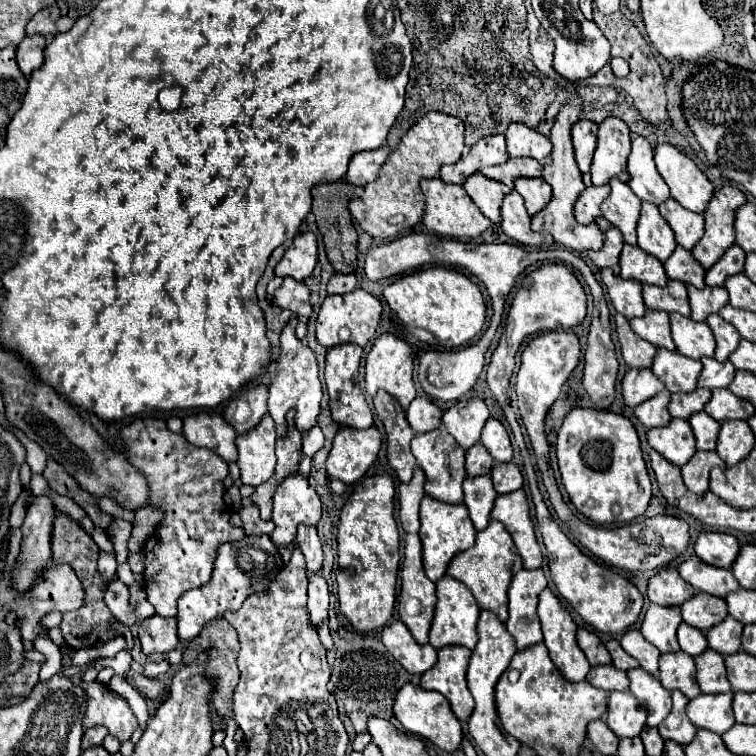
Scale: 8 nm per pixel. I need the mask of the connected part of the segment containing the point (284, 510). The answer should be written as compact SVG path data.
M291 475L285 479L273 497L273 523L277 525L271 541L277 547L295 543L301 523L315 527L321 521L321 501L305 477Z

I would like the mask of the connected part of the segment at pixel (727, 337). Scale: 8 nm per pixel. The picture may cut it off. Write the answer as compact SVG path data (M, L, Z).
M717 313L707 317L707 325L711 327L715 341L717 341L717 349L715 349L715 359L719 363L725 363L727 357L737 349L741 335L735 331L735 327L731 327L727 321L723 321Z

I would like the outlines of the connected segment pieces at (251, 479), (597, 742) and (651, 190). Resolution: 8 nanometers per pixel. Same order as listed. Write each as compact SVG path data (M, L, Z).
M265 413L261 423L249 433L237 437L237 465L241 469L243 485L257 487L263 485L263 481L271 479L275 471L275 441L275 423L269 413Z
M595 719L587 727L587 737L593 741L593 745L603 753L603 755L617 755L617 743L619 737L601 721Z
M635 137L631 141L631 153L627 169L631 173L629 187L633 193L647 203L659 205L665 203L671 195L667 191L667 183L663 183L663 177L659 175L655 161L653 161L653 147L647 139Z

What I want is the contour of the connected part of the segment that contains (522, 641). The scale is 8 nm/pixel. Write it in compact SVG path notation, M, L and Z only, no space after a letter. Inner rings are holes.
M521 569L509 585L509 621L507 631L513 635L517 649L527 649L543 641L537 617L537 597L547 587L543 569Z

